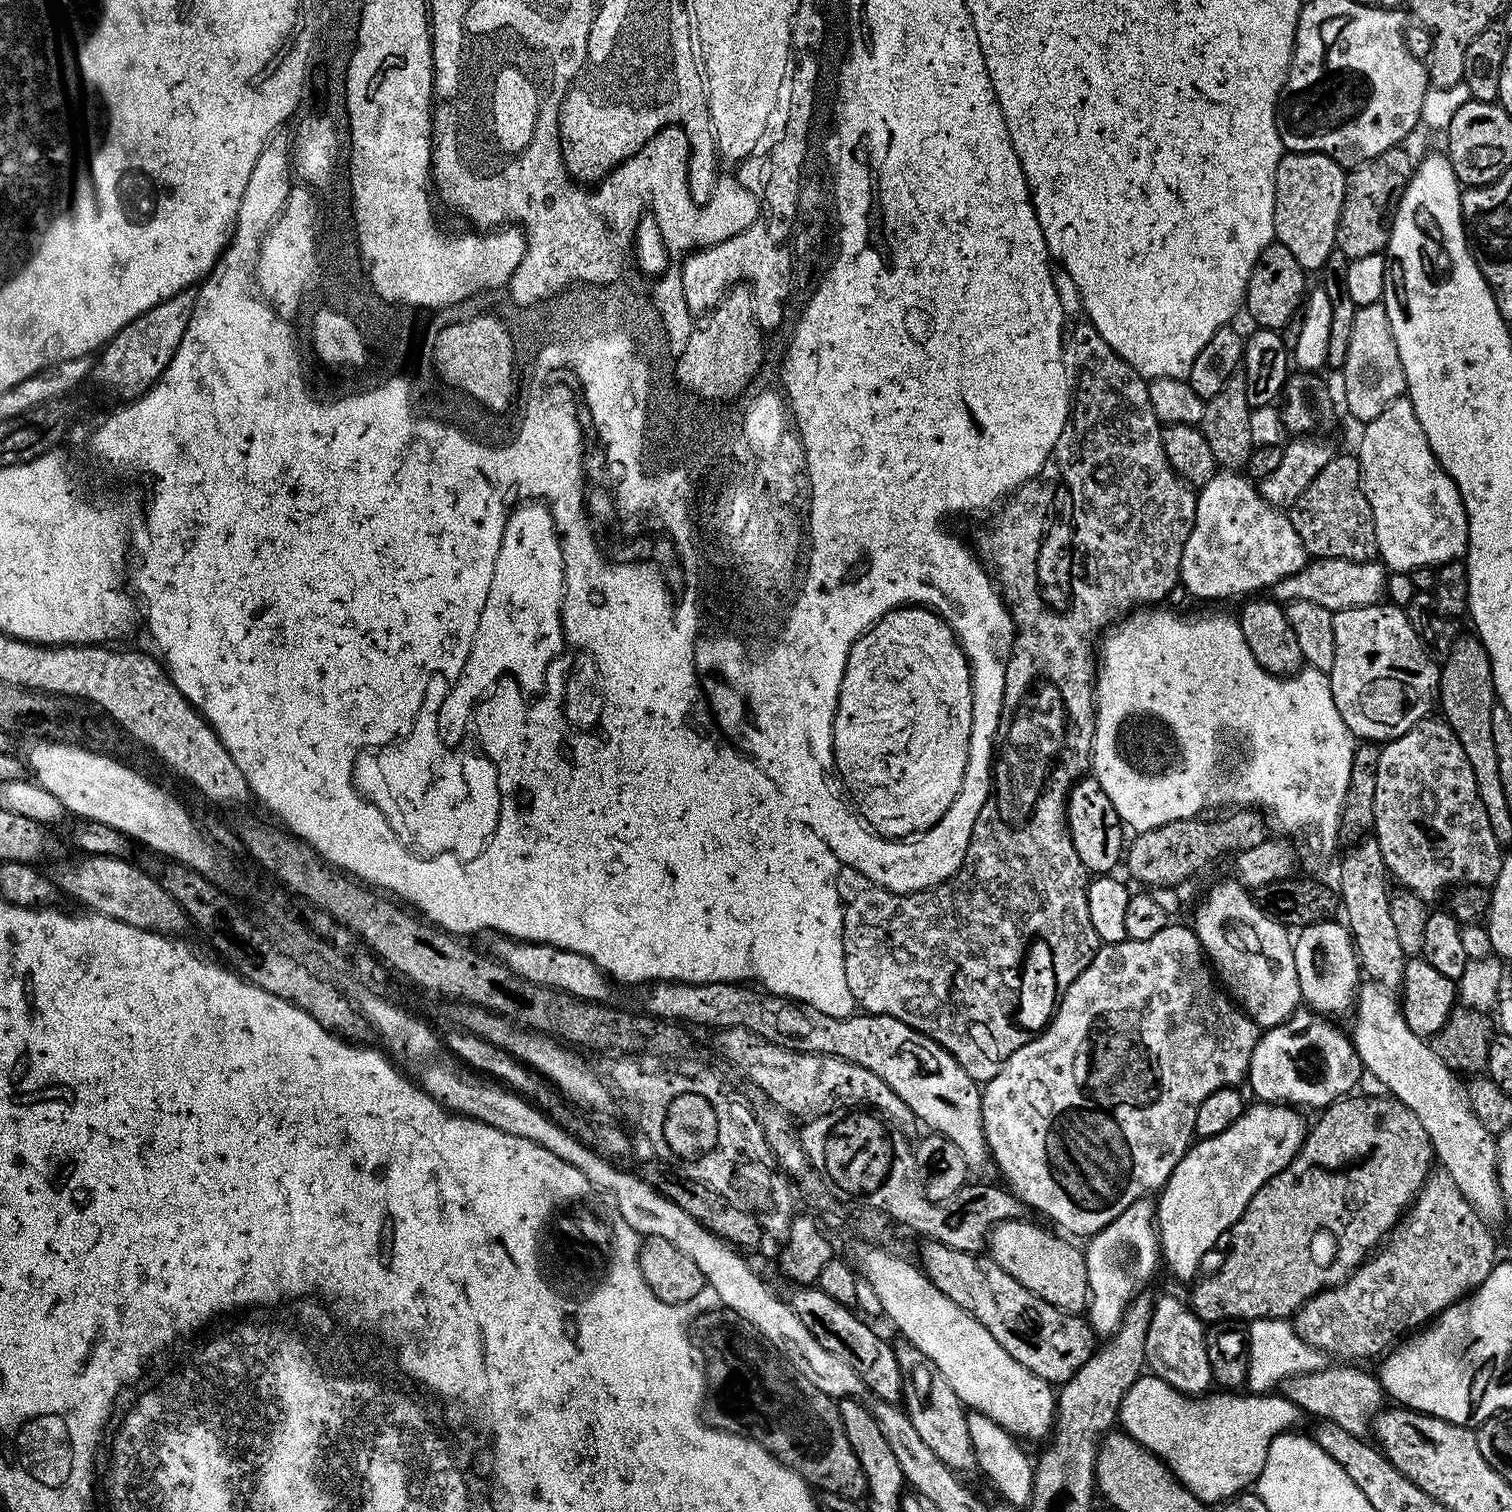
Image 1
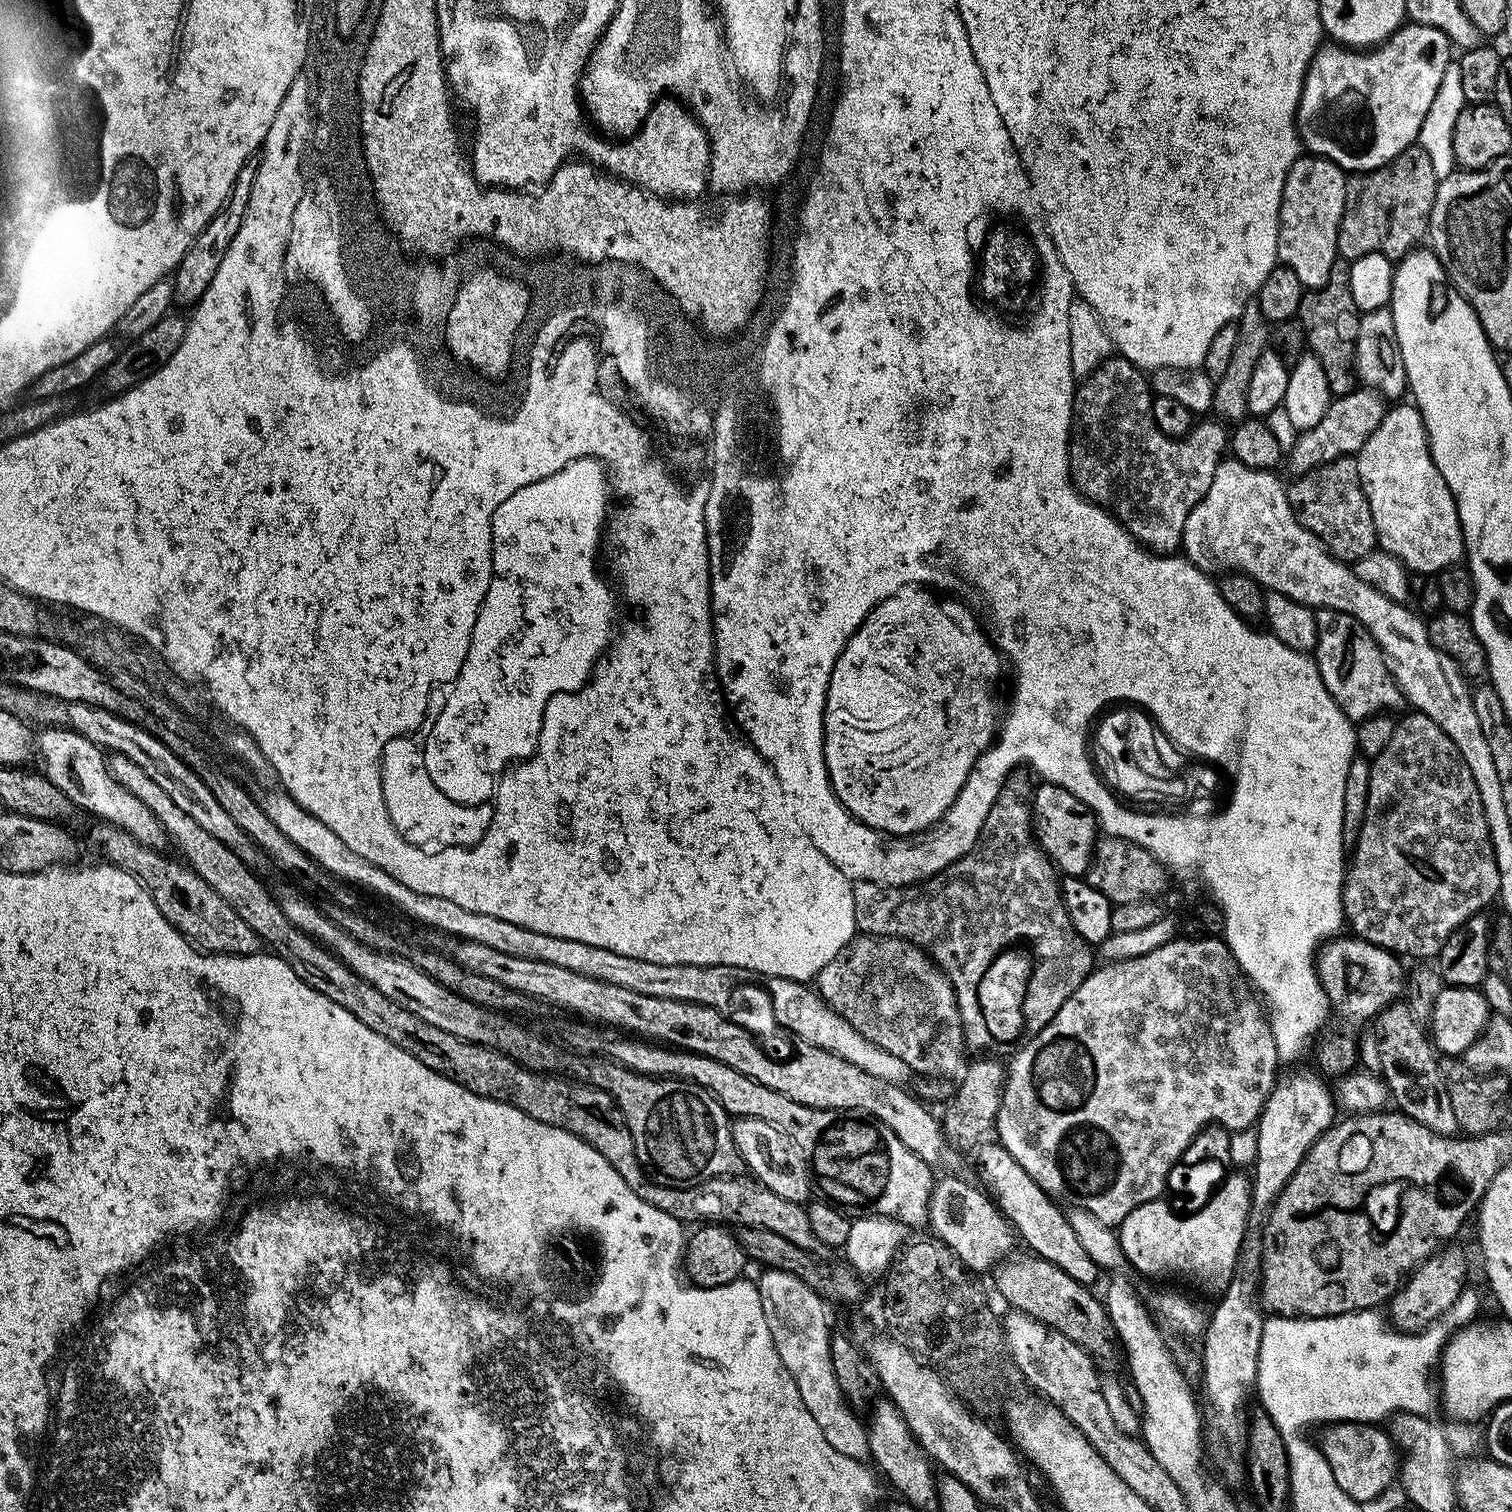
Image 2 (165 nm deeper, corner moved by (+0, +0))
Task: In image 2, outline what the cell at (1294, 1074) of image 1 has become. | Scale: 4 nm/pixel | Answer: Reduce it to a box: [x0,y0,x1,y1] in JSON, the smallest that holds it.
[1200,1072,1338,1481]

